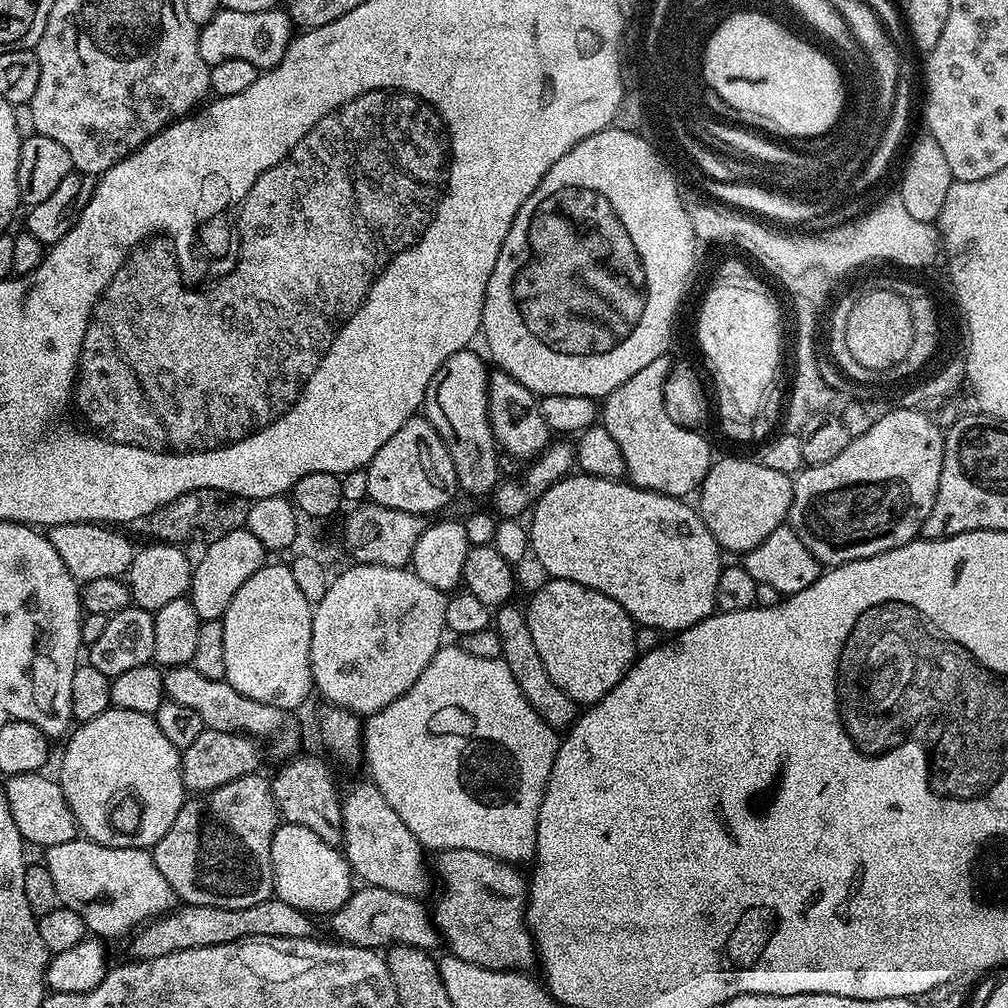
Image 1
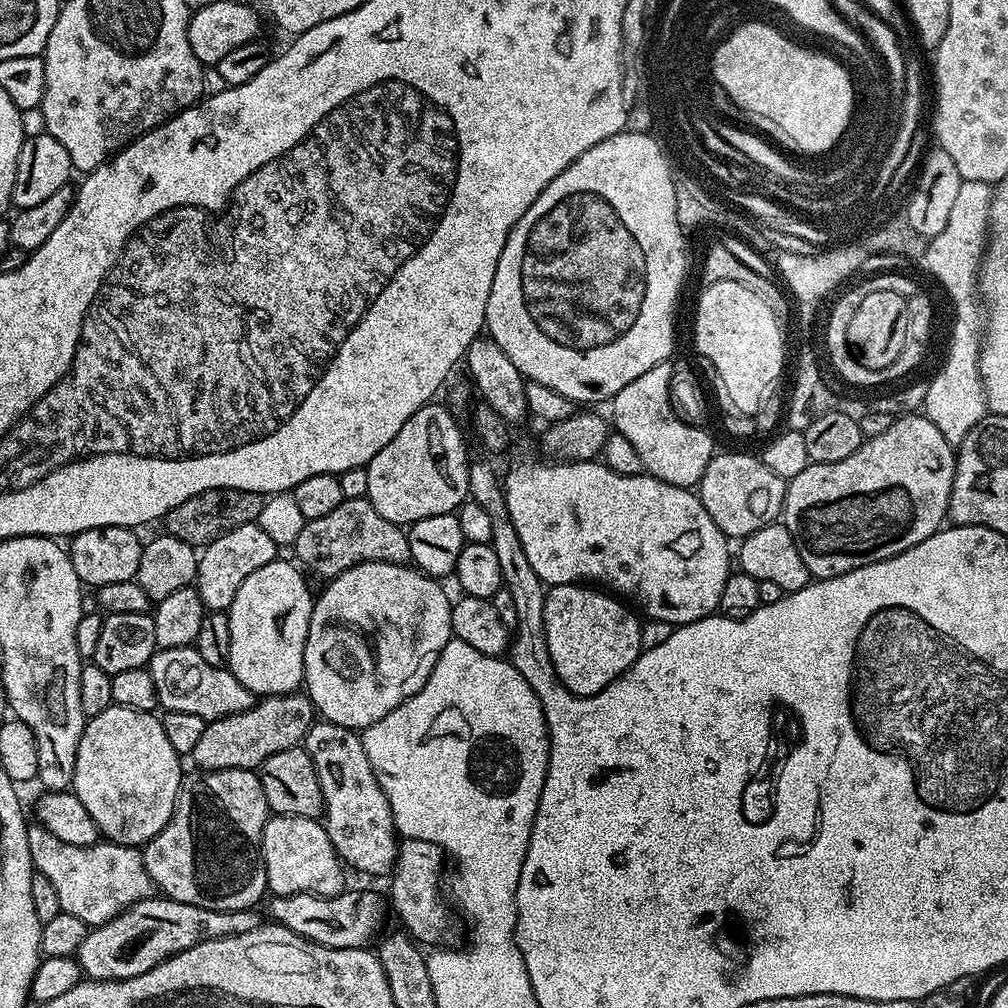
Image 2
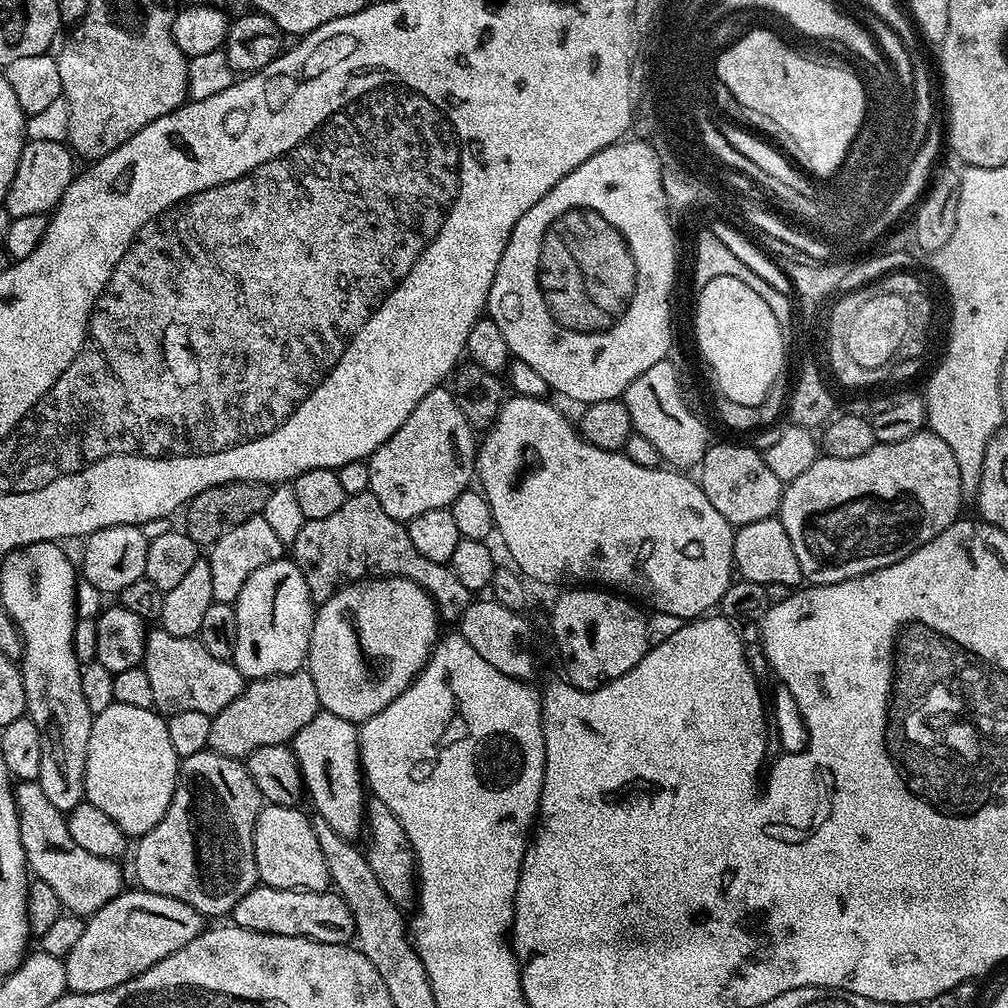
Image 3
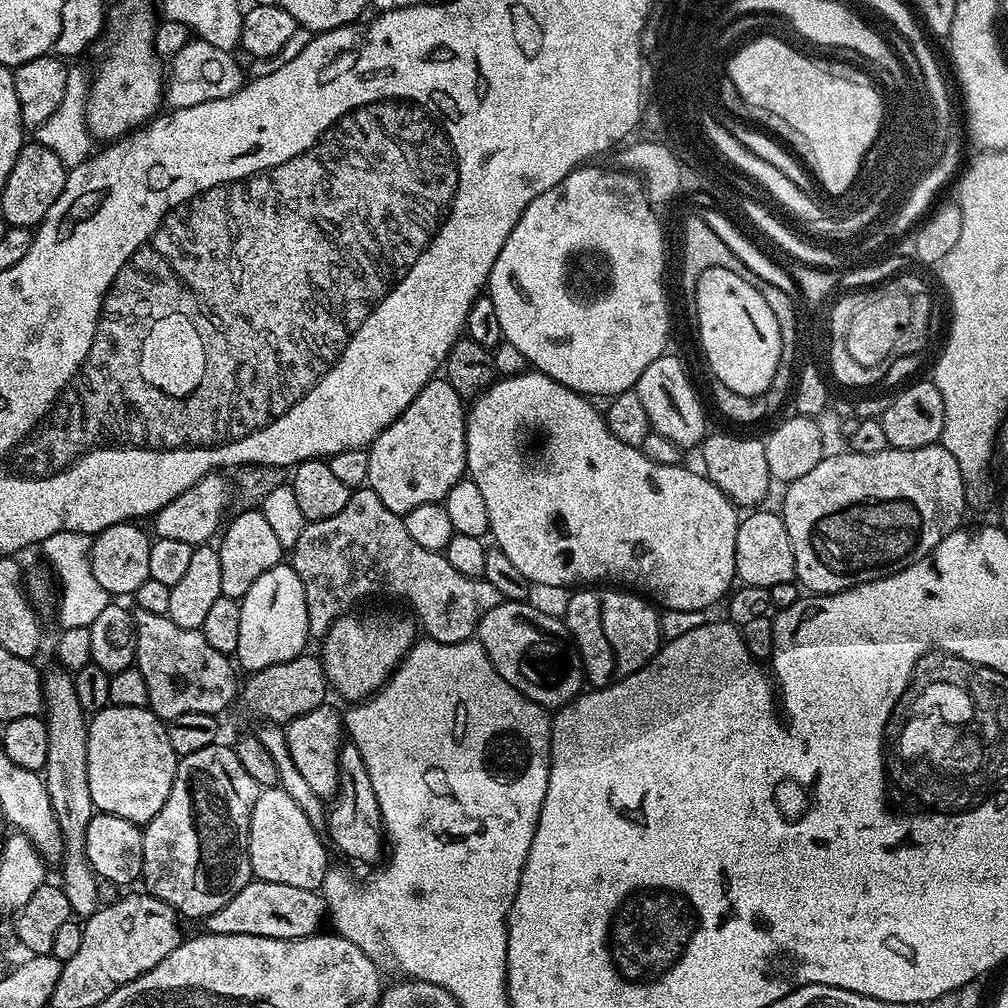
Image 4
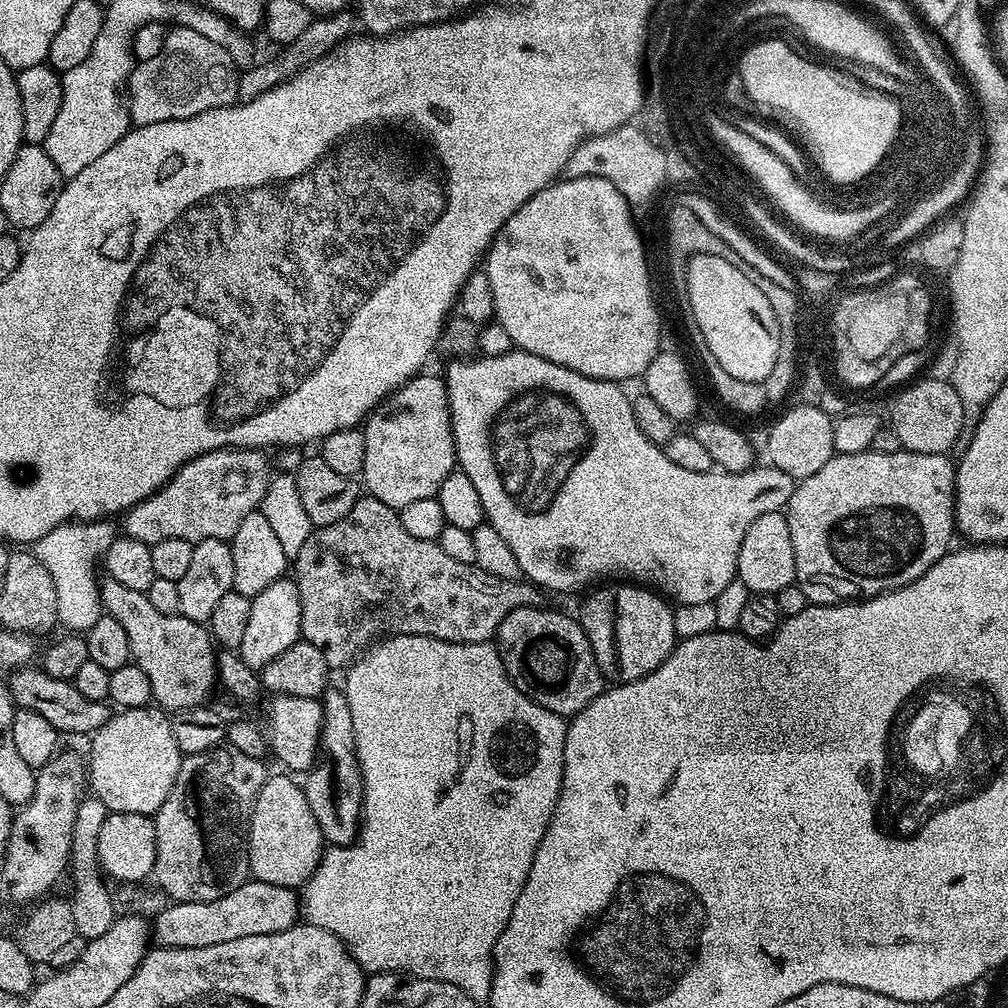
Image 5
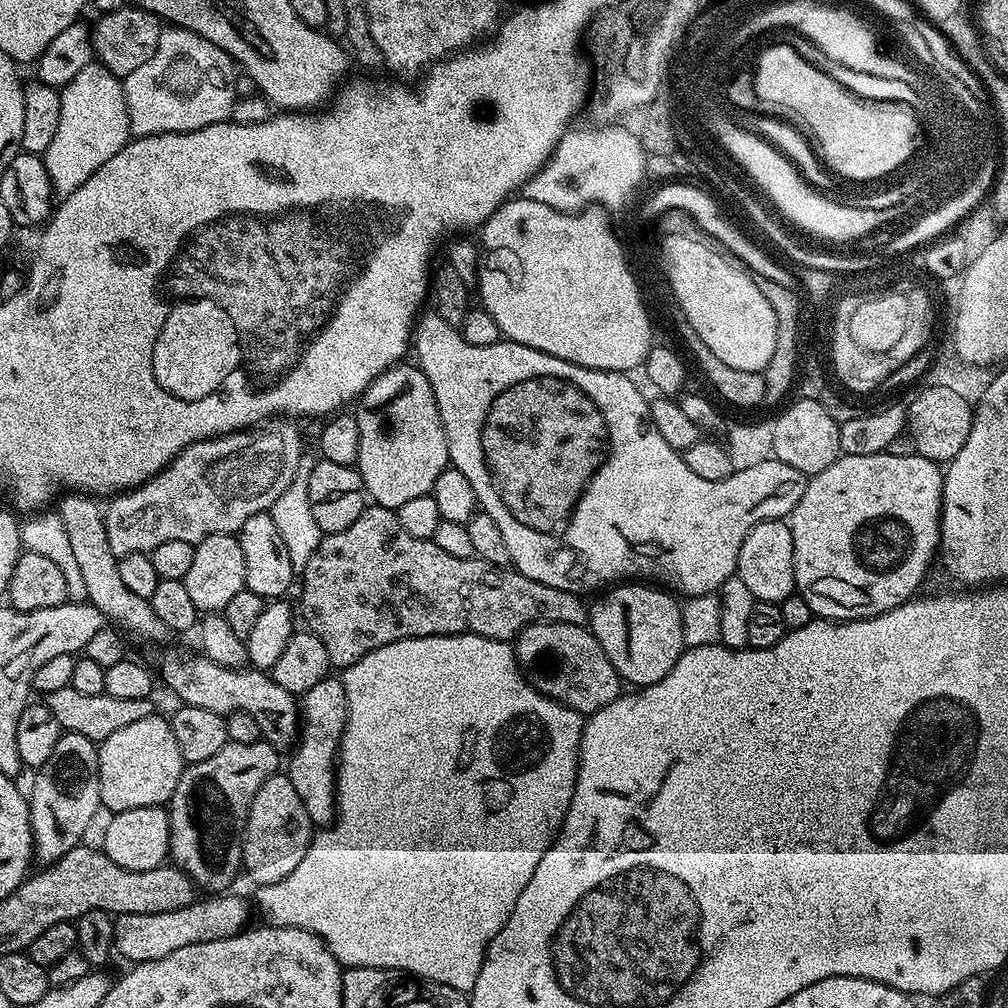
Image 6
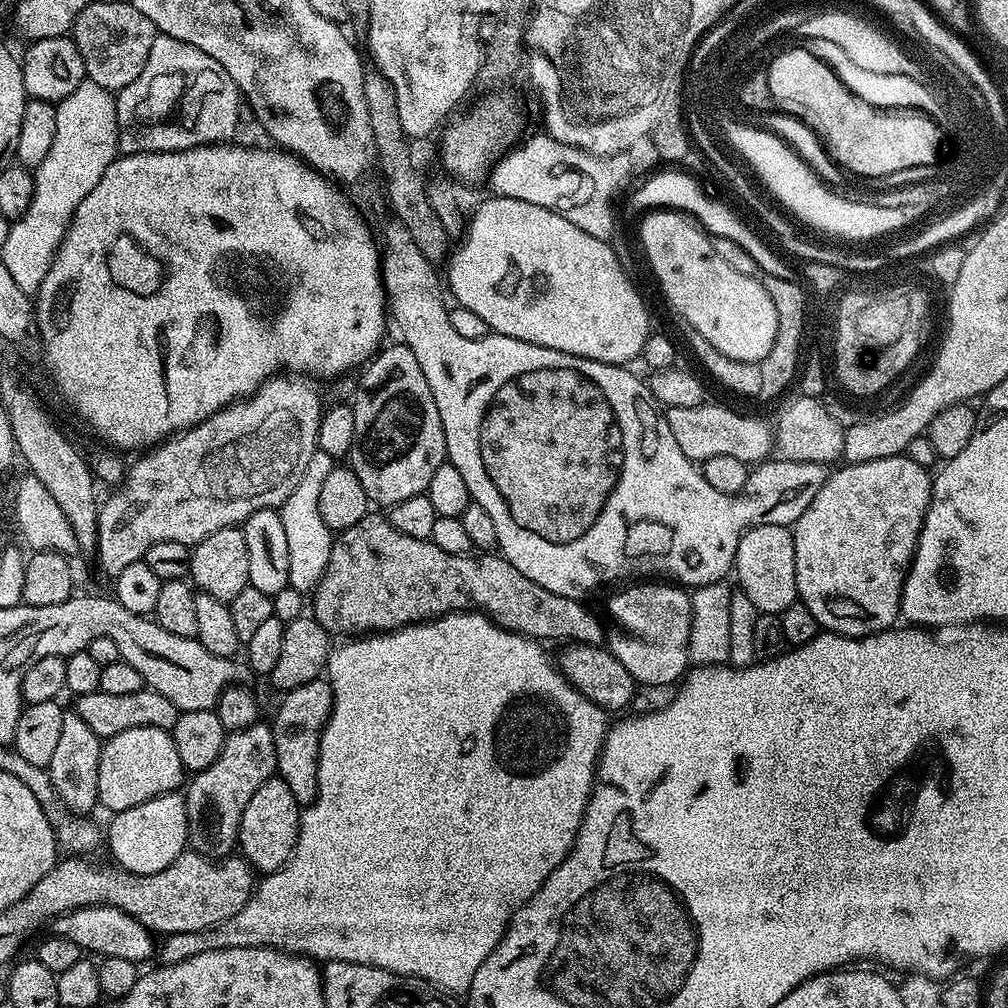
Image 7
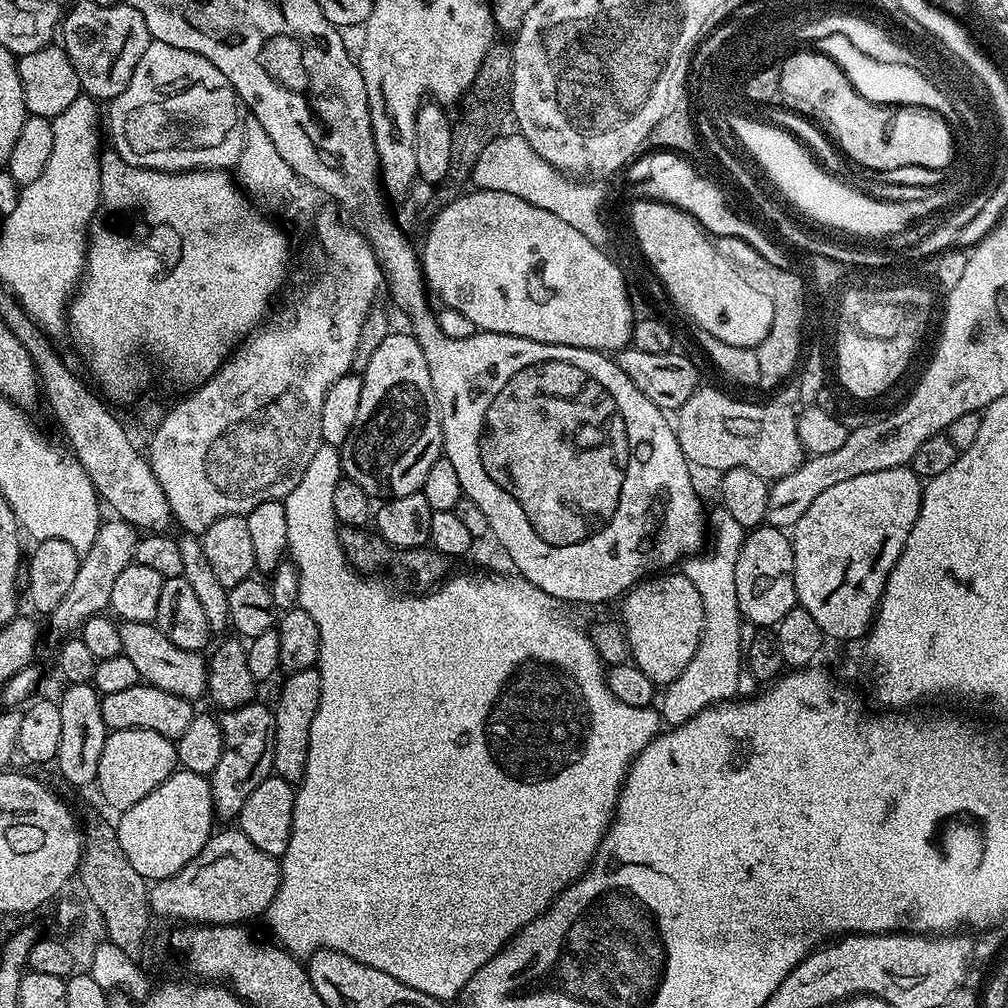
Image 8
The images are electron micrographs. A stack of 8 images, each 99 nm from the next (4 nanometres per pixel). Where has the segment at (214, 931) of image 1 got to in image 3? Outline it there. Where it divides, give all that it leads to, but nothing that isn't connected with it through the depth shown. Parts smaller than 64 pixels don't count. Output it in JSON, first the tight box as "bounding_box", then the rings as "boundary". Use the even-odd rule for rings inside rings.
{"bounding_box":[63,890,206,994],"boundary":[[[143,890],[135,891],[121,892],[119,896],[106,902],[106,906],[102,906],[84,920],[81,940],[75,944],[74,950],[70,950],[70,954],[63,959],[66,966],[68,992],[98,994],[102,990],[122,986],[138,974],[150,970],[150,966],[162,962],[162,958],[182,950],[182,946],[186,946],[186,942],[194,942],[194,938],[198,938],[200,933],[205,931],[206,917],[198,910],[194,910],[194,906],[190,906],[178,898],[170,898]]]}

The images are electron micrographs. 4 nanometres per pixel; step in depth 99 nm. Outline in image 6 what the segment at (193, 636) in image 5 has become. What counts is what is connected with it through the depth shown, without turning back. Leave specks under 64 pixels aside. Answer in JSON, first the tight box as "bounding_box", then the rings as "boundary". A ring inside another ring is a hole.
{"bounding_box":[58,494,168,640],"boundary":[[[64,494],[59,497],[59,504],[58,514],[62,518],[62,526],[66,526],[70,550],[74,550],[74,558],[78,561],[78,571],[82,574],[88,595],[87,603],[94,605],[104,615],[105,621],[111,622],[129,637],[137,636],[140,640],[167,637],[168,627],[159,620],[158,614],[154,614],[152,601],[138,598],[138,594],[131,592],[118,575],[118,558],[110,550],[110,538],[106,538],[105,509],[101,501],[90,494]]]}

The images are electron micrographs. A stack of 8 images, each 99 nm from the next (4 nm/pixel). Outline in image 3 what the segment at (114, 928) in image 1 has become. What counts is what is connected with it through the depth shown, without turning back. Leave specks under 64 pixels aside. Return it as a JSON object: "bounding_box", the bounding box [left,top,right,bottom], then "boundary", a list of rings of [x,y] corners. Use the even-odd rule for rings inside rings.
{"bounding_box":[14,780,125,918],"boundary":[[[25,780],[17,783],[14,788],[14,795],[16,797],[18,818],[20,819],[22,850],[26,854],[26,862],[31,875],[37,880],[46,882],[46,886],[50,886],[54,890],[54,894],[58,894],[61,905],[69,913],[81,918],[87,918],[102,906],[106,906],[106,902],[110,902],[115,896],[119,896],[121,892],[125,891],[124,872],[119,868],[119,863],[116,860],[98,858],[94,854],[87,852],[87,850],[82,850],[82,846],[78,846],[78,842],[74,842],[74,838],[68,829],[65,813],[59,812],[48,801],[46,794],[42,794],[42,786],[39,782]]]}

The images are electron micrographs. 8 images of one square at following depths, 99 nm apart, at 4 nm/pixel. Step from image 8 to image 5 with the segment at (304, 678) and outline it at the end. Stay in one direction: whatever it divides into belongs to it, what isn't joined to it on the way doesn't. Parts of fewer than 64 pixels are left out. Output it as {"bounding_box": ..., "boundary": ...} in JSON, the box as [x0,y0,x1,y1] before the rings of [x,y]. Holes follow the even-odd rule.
{"bounding_box":[302,687,364,846],"boundary":[[[329,687],[320,700],[320,706],[322,730],[318,759],[303,777],[302,787],[325,841],[332,846],[347,846],[355,841],[360,831],[364,799],[364,783],[360,777],[360,763],[354,742],[354,717],[350,714],[350,702],[346,694],[339,687]]]}

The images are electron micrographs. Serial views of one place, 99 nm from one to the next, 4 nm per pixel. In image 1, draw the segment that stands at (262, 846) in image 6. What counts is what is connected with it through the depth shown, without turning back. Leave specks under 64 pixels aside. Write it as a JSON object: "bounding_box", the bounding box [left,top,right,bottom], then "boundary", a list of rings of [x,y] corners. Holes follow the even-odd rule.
{"bounding_box":[270,823,354,914],"boundary":[[[281,823],[270,842],[270,862],[274,874],[275,899],[309,914],[339,910],[354,891],[354,873],[343,851],[335,844],[322,842],[306,826]]]}

